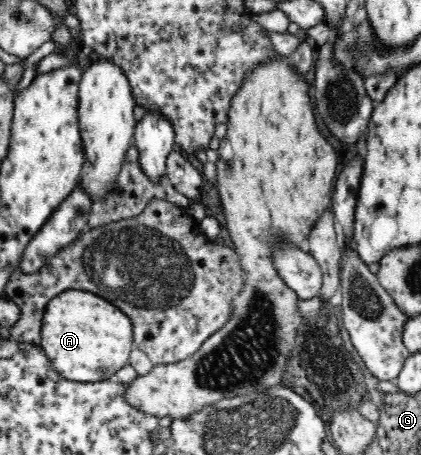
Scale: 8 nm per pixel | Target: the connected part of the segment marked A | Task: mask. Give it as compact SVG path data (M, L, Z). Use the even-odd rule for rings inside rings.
M65 290L46 303L41 320L41 341L52 367L71 381L100 382L118 372L133 348L131 320L107 299L84 290Z

